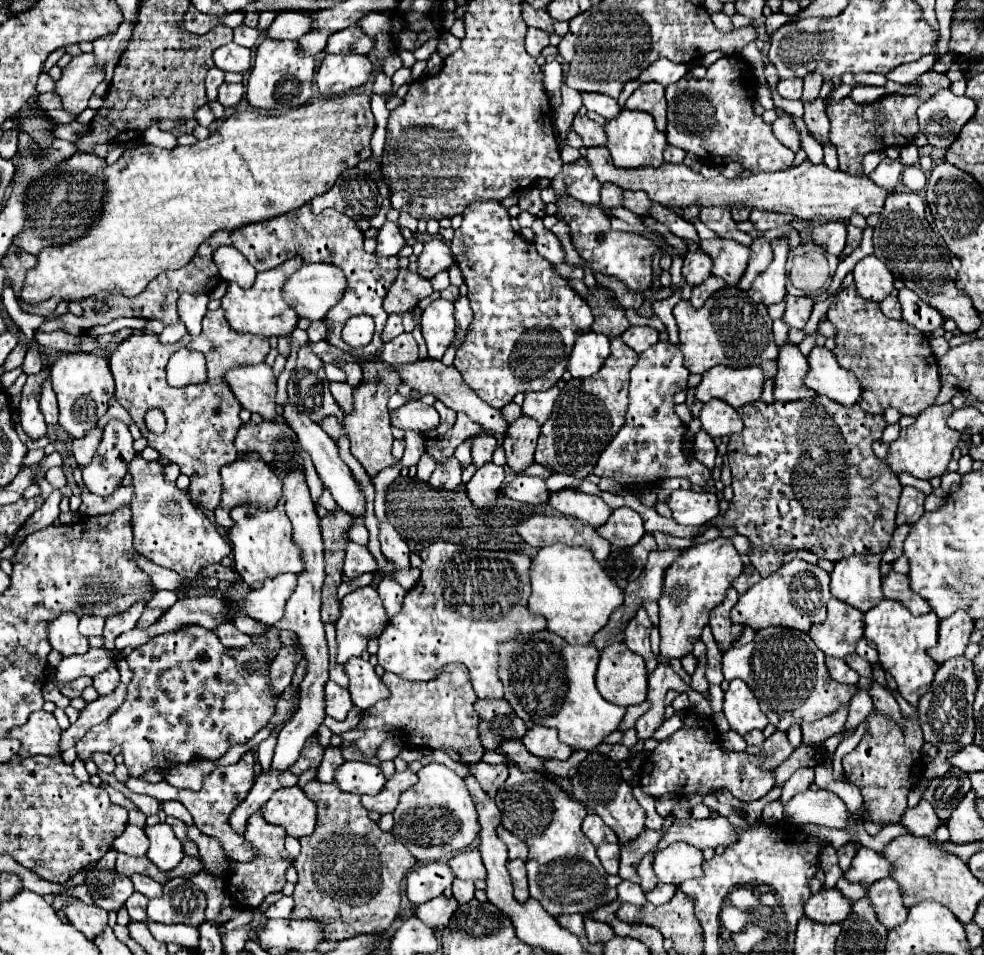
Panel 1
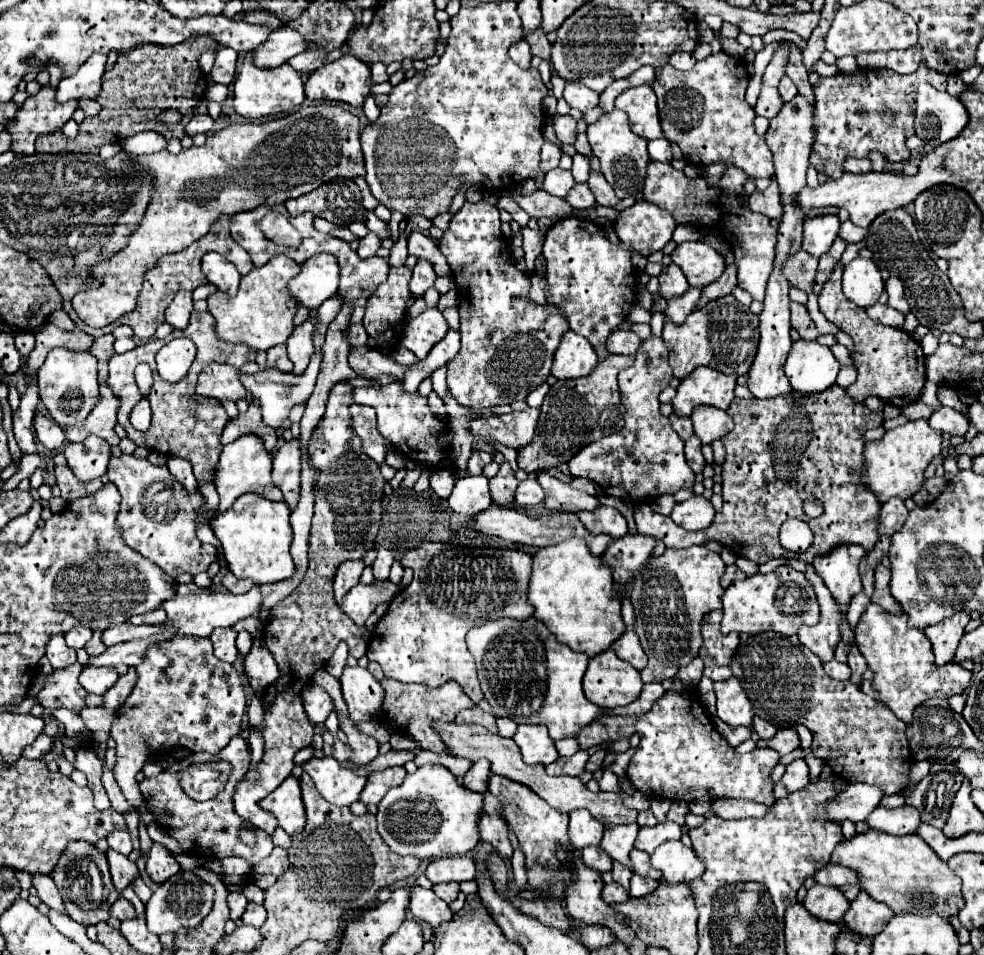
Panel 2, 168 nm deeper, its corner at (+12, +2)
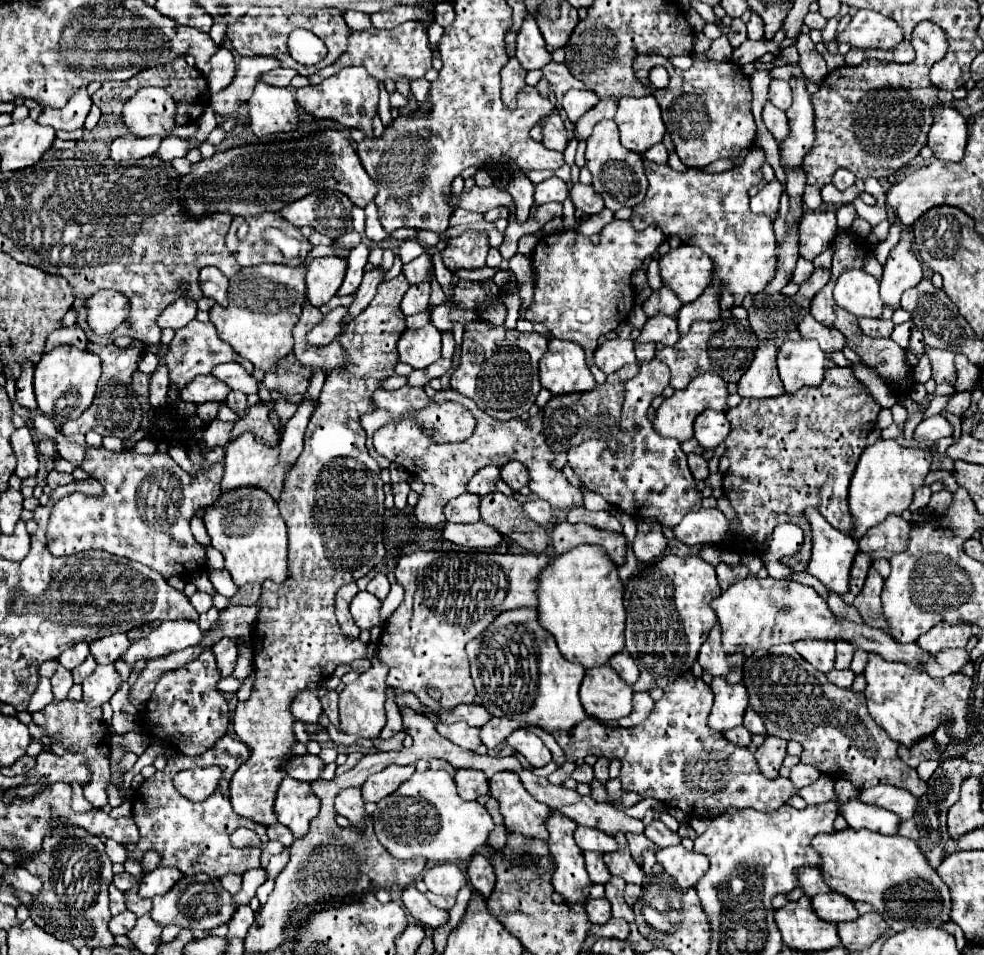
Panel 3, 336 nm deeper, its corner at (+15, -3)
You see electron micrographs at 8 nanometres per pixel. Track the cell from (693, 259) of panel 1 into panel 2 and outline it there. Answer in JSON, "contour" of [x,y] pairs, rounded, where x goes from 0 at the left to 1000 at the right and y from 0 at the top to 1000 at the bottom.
{"contour":[[[687,276],[675,279],[673,287],[669,289],[669,293],[671,293],[669,308],[671,308],[671,312],[677,312],[677,314],[695,308],[701,302],[697,291],[695,291],[695,287],[693,287],[693,283]]]}

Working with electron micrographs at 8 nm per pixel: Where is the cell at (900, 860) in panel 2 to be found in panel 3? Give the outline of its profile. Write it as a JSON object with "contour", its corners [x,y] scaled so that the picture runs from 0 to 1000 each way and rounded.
{"contour":[[[859,868],[845,874],[830,874],[826,887],[834,893],[838,923],[865,943],[885,948],[908,975],[918,975],[922,971],[956,971],[964,964],[964,929],[954,920],[954,914],[944,906],[942,897],[926,879],[916,874],[899,876],[879,868]]]}

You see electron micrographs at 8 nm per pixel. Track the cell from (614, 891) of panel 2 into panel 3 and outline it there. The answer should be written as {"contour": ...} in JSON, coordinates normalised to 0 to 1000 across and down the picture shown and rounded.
{"contour":[[[617,939],[597,941],[595,952],[597,952],[601,966],[617,966],[621,962],[621,946],[617,943]]]}

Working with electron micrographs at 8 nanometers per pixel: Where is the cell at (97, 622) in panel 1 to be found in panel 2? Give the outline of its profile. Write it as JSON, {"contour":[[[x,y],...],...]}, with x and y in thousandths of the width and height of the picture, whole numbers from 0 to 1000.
{"contour":[[[81,655],[81,658],[75,658],[75,660],[71,660],[71,662],[67,664],[67,674],[69,674],[71,679],[79,681],[79,679],[85,679],[91,668],[93,668],[93,660],[87,658],[87,655]]]}

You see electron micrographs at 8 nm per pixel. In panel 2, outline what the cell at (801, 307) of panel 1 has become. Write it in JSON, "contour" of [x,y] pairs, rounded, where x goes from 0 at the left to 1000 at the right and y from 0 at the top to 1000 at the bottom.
{"contour":[[[805,316],[803,318],[803,325],[805,325],[805,343],[811,346],[813,354],[815,356],[829,356],[833,352],[833,348],[829,343],[829,339],[825,337],[825,333],[821,331],[819,320]]]}

